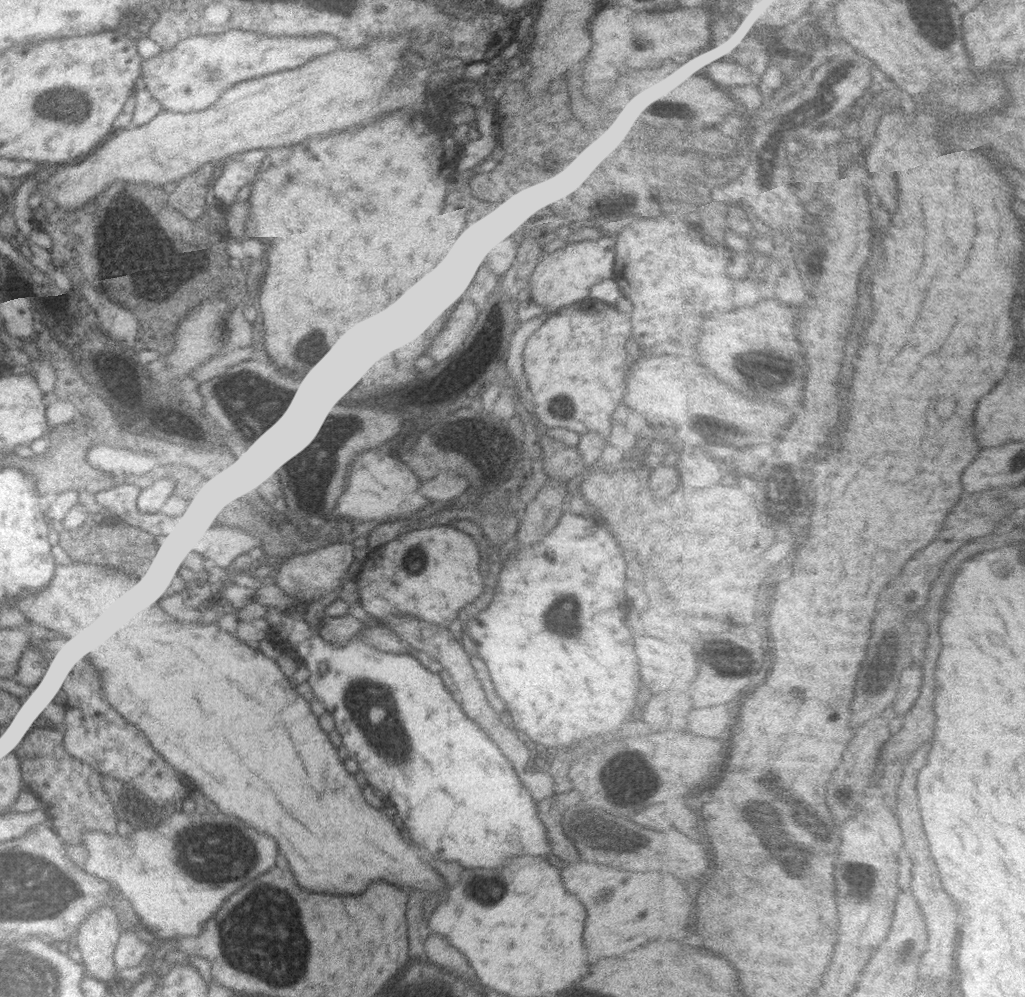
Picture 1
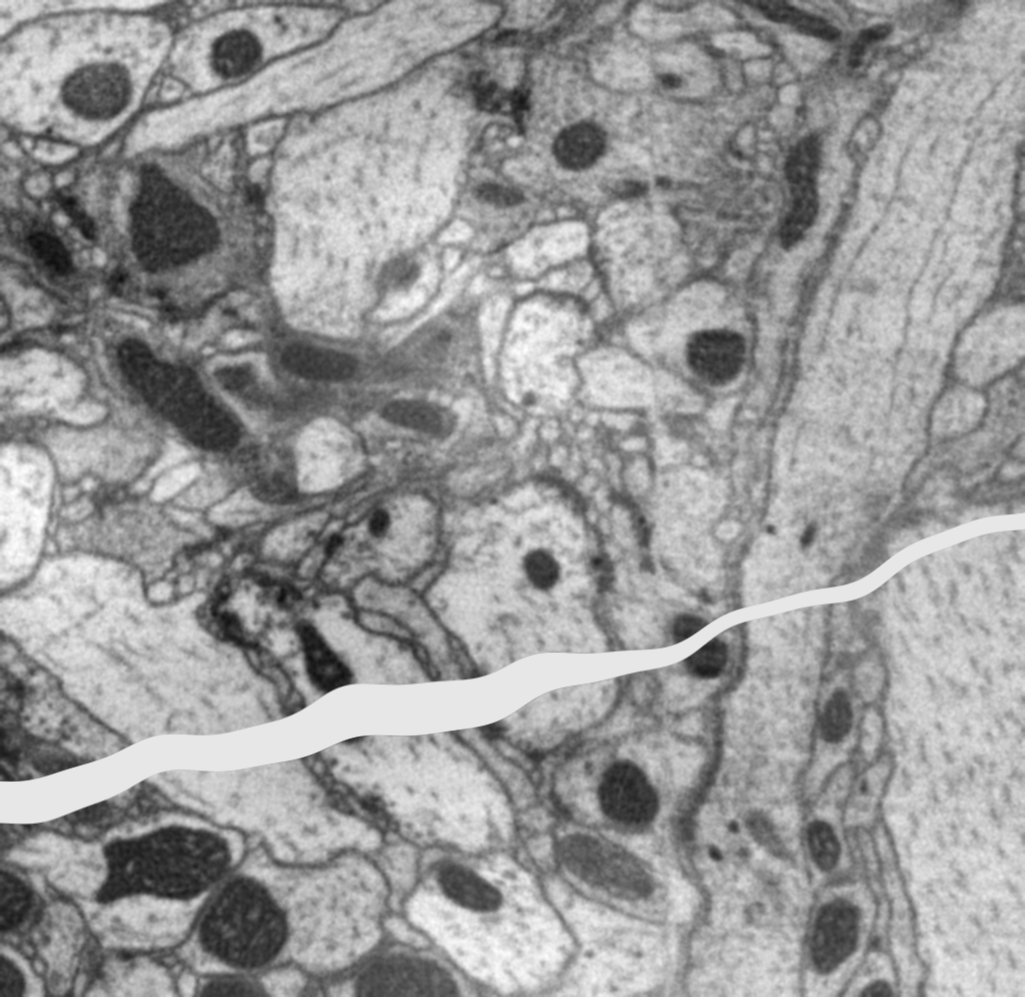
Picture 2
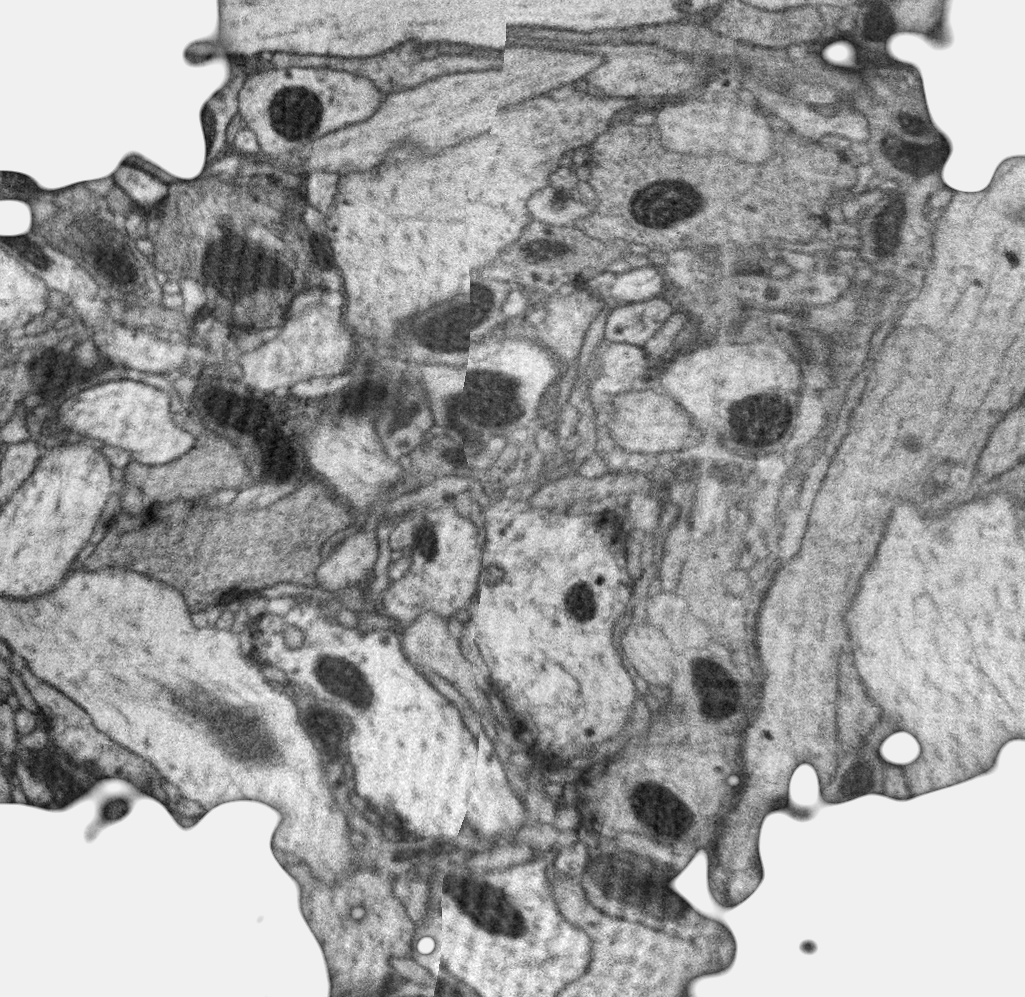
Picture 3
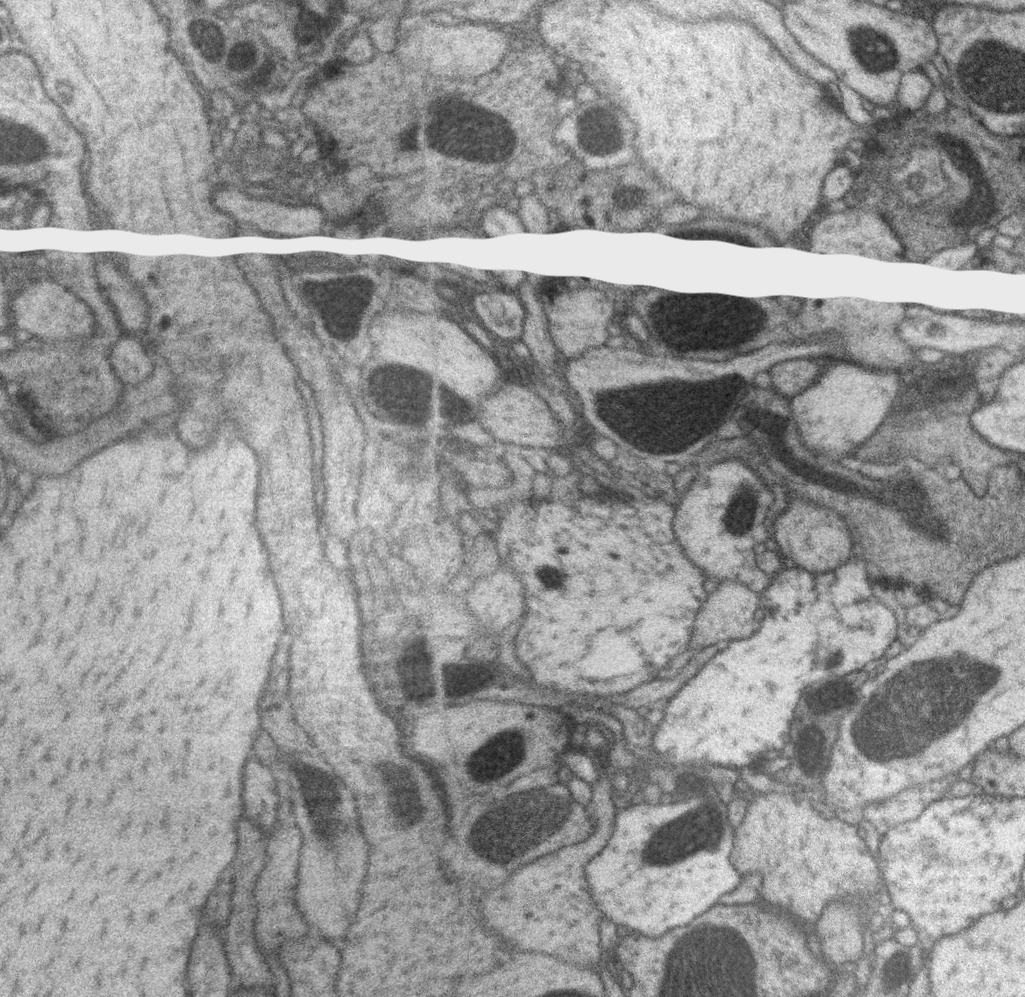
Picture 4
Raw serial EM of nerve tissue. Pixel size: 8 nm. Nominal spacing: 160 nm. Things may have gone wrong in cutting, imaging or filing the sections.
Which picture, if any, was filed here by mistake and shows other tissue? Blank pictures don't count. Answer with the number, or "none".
none

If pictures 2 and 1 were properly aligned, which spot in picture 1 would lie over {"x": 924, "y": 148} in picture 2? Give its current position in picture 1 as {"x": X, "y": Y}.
{"x": 940, "y": 182}

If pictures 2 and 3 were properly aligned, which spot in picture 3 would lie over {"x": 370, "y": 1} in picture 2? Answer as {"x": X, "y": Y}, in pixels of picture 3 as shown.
{"x": 425, "y": 79}

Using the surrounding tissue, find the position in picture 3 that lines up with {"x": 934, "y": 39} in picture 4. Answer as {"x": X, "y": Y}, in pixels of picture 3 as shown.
{"x": 241, "y": 94}

